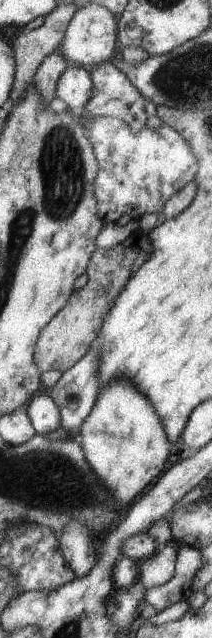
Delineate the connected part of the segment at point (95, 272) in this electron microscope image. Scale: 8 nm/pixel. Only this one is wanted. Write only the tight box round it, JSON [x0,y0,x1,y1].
[34,229,152,374]

